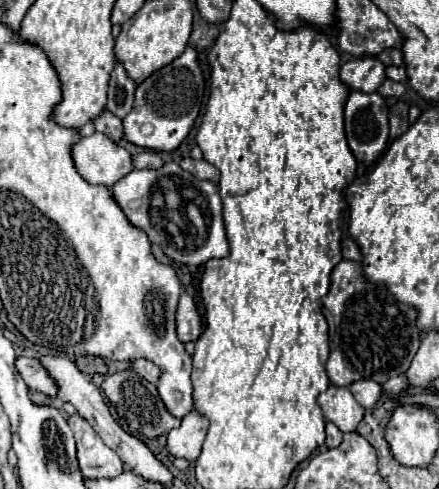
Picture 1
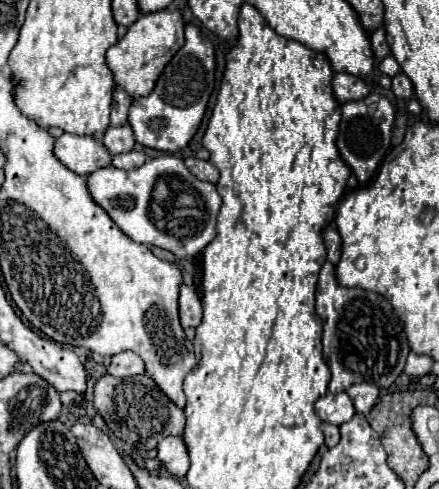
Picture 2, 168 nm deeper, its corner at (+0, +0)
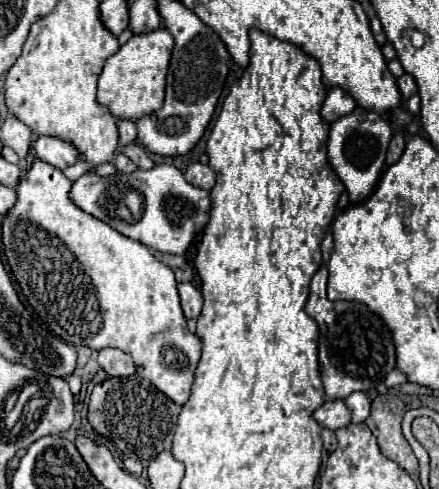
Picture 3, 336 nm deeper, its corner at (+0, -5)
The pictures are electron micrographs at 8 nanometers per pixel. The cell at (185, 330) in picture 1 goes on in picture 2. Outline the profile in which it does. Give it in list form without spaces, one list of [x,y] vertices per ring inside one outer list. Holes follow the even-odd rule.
[[[186,284],[180,286],[180,322],[182,328],[196,328],[202,320],[202,304],[198,294]]]

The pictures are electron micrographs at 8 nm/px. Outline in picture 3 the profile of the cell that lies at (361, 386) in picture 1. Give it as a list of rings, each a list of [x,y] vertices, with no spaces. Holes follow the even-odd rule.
[[[352,393],[344,399],[346,407],[352,413],[352,423],[364,423],[370,415],[370,399],[364,393]]]

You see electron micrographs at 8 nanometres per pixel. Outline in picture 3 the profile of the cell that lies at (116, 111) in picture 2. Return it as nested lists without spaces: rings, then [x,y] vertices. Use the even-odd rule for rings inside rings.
[[[118,119],[118,131],[120,131],[120,145],[126,147],[130,143],[136,143],[136,125],[126,119]]]

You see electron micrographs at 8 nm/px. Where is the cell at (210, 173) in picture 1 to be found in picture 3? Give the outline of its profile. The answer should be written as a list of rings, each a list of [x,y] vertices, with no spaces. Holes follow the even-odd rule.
[[[192,163],[184,175],[190,185],[204,189],[204,191],[210,191],[216,183],[216,173],[208,165],[202,165],[202,163]]]

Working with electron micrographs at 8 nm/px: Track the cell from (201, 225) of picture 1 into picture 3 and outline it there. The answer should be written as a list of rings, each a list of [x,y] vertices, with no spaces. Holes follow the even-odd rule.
[[[166,163],[148,171],[136,169],[134,173],[114,173],[110,177],[86,173],[72,183],[70,199],[76,207],[108,223],[122,235],[150,249],[174,255],[182,255],[190,247],[194,235],[204,229],[210,209],[208,191],[192,187],[180,169]]]

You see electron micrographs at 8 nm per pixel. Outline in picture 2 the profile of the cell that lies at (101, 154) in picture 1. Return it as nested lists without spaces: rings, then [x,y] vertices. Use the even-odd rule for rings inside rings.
[[[62,134],[60,138],[56,138],[54,154],[78,176],[90,176],[90,172],[108,168],[112,164],[110,152],[100,140],[96,140],[96,136]]]

